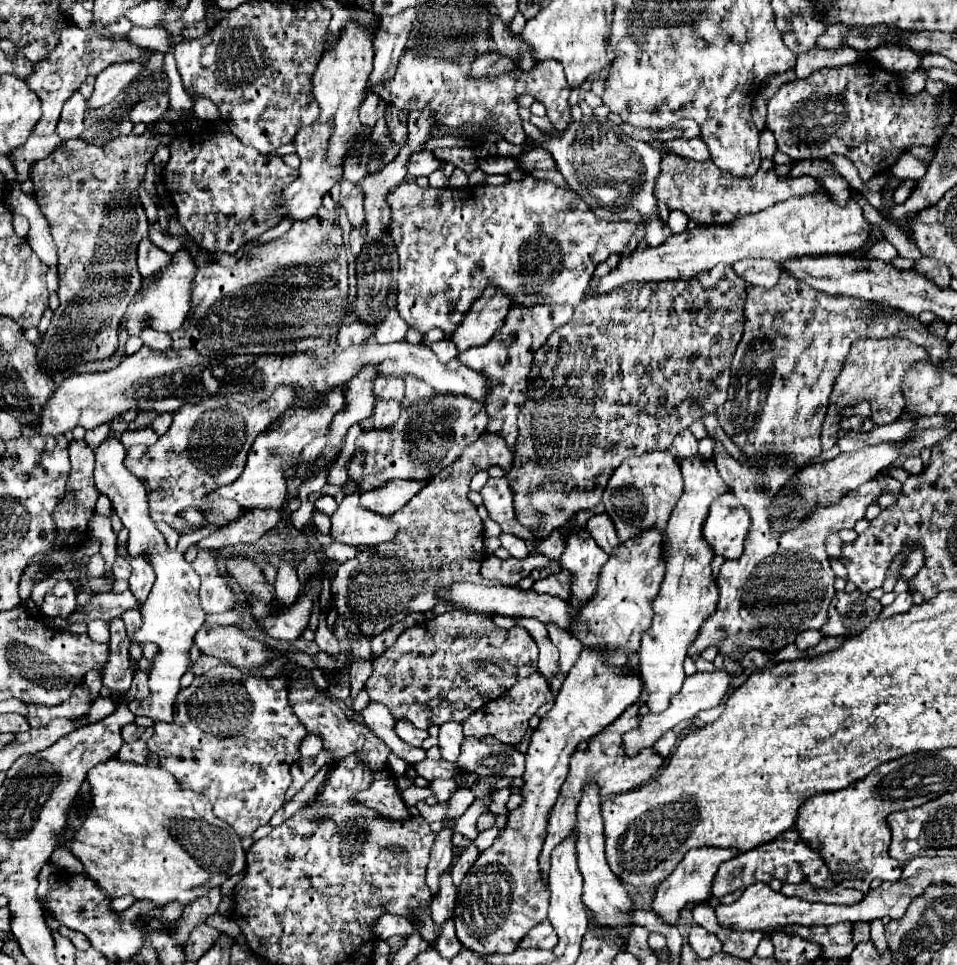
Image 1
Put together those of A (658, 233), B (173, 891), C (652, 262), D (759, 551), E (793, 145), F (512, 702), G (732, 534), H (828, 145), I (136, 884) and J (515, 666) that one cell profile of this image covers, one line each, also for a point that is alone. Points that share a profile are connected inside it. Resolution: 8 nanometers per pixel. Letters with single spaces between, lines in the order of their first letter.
A
B I
C
D
E H
F
G
J

